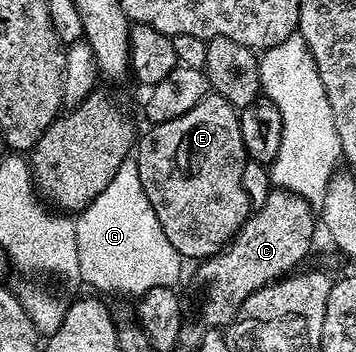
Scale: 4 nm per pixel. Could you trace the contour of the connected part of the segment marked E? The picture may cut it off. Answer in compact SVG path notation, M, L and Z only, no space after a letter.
M209 92L203 97L201 104L197 104L197 108L189 108L185 116L154 123L150 129L137 142L141 188L145 196L149 196L149 204L153 204L153 212L157 212L157 220L161 220L165 236L169 236L169 244L173 244L173 248L177 248L183 256L210 256L222 250L253 213L249 196L245 196L245 188L241 188L241 172L249 159L241 140L236 107L231 106L229 100L225 100L220 94Z

